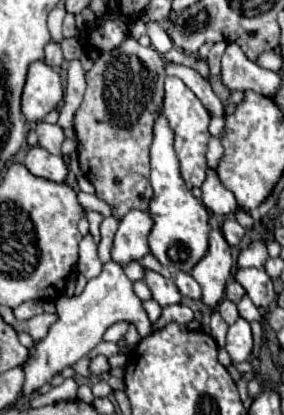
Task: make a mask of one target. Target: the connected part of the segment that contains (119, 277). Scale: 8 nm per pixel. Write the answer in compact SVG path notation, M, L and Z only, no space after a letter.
M116 262L104 264L102 274L88 280L88 284L78 296L72 296L72 298L60 296L56 300L56 314L58 314L58 320L50 326L46 338L34 344L24 364L24 384L22 384L22 394L20 394L22 398L32 396L34 392L38 392L38 388L50 382L64 368L76 364L82 356L86 356L96 344L102 342L102 336L108 326L120 320L126 320L126 322L136 324L142 338L146 338L152 332L146 310L142 308L142 300L134 294L132 280L128 280L122 266L118 266Z

